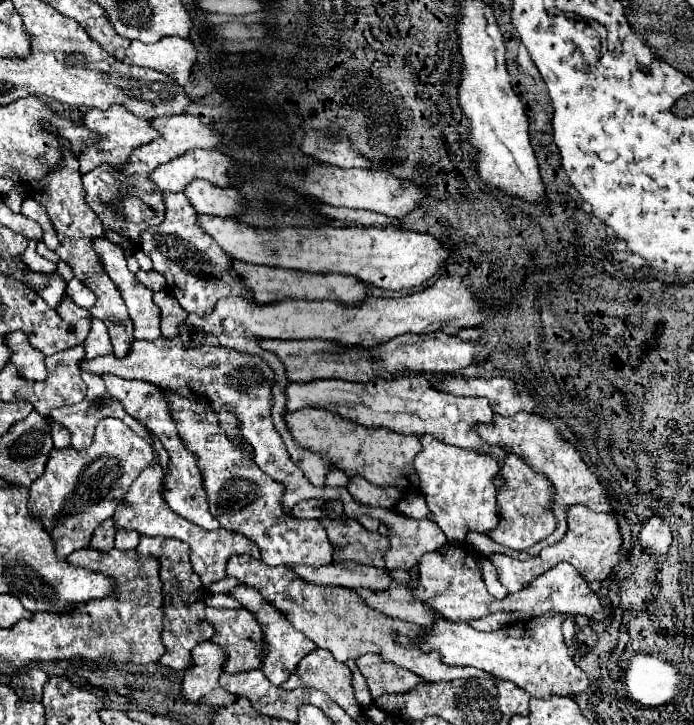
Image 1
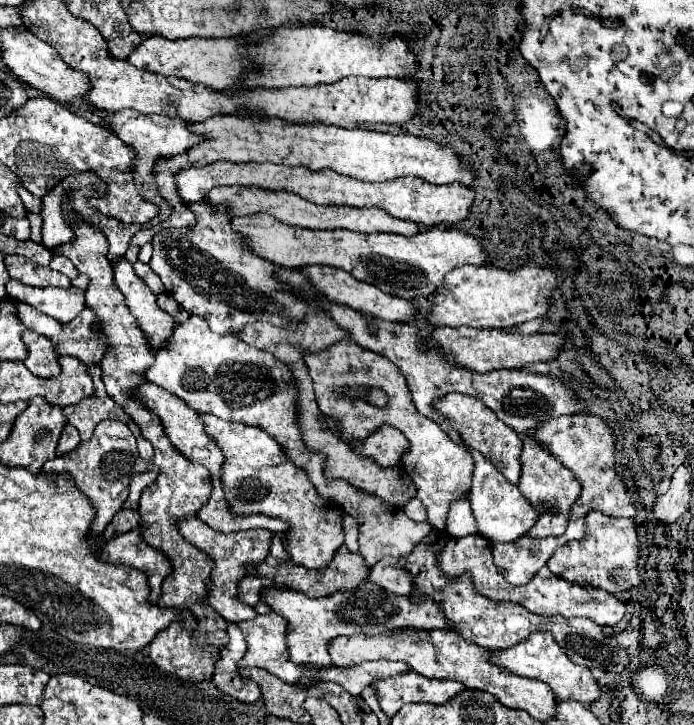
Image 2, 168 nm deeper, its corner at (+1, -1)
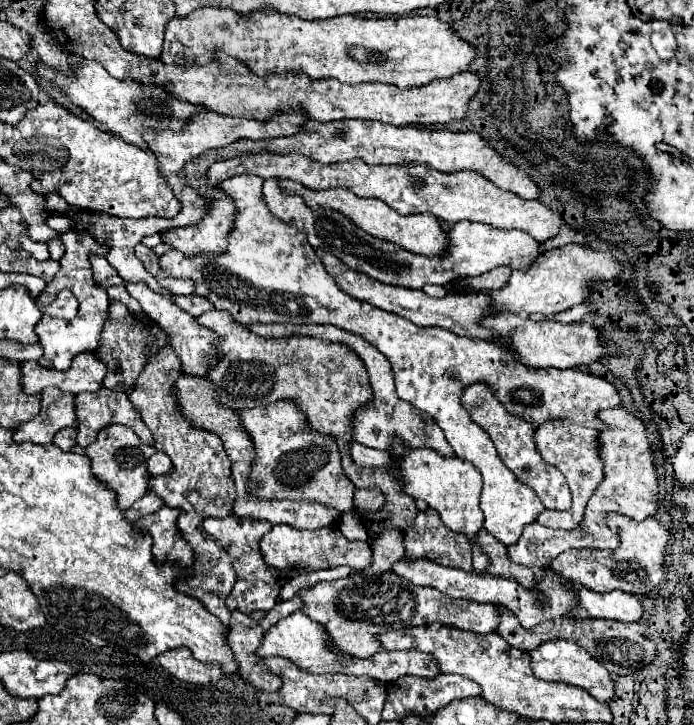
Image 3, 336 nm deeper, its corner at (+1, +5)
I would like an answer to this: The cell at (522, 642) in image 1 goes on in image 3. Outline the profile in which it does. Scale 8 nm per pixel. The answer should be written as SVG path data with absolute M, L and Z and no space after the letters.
M546 641L546 645L540 645L530 655L532 655L532 671L538 679L562 681L562 683L582 687L598 701L610 701L614 697L614 681L610 679L610 673L606 671L606 667L578 645L570 641Z

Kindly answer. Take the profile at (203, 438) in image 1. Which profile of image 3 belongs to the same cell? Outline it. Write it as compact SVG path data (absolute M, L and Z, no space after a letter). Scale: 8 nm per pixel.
M280 399L270 405L244 409L240 411L240 419L256 447L256 463L248 481L250 493L266 499L318 501L342 513L354 511L354 483L342 471L340 449L334 437L312 429L294 401Z

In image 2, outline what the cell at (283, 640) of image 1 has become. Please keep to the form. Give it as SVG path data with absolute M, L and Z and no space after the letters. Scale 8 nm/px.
M368 581L360 583L354 591L344 591L322 599L310 599L304 593L292 589L266 587L266 591L260 595L260 601L268 605L276 615L286 619L286 645L292 663L332 665L328 641L338 635L382 635L402 627L446 629L446 619L442 619L442 611L438 611L436 603L430 603L428 599L422 599L422 603L410 603L408 597L390 595L382 591L382 587Z

